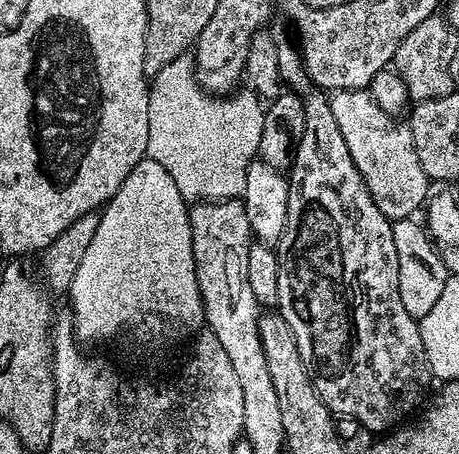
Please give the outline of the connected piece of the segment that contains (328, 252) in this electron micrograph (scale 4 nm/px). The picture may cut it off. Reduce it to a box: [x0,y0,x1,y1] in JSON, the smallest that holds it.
[269,19,432,435]

